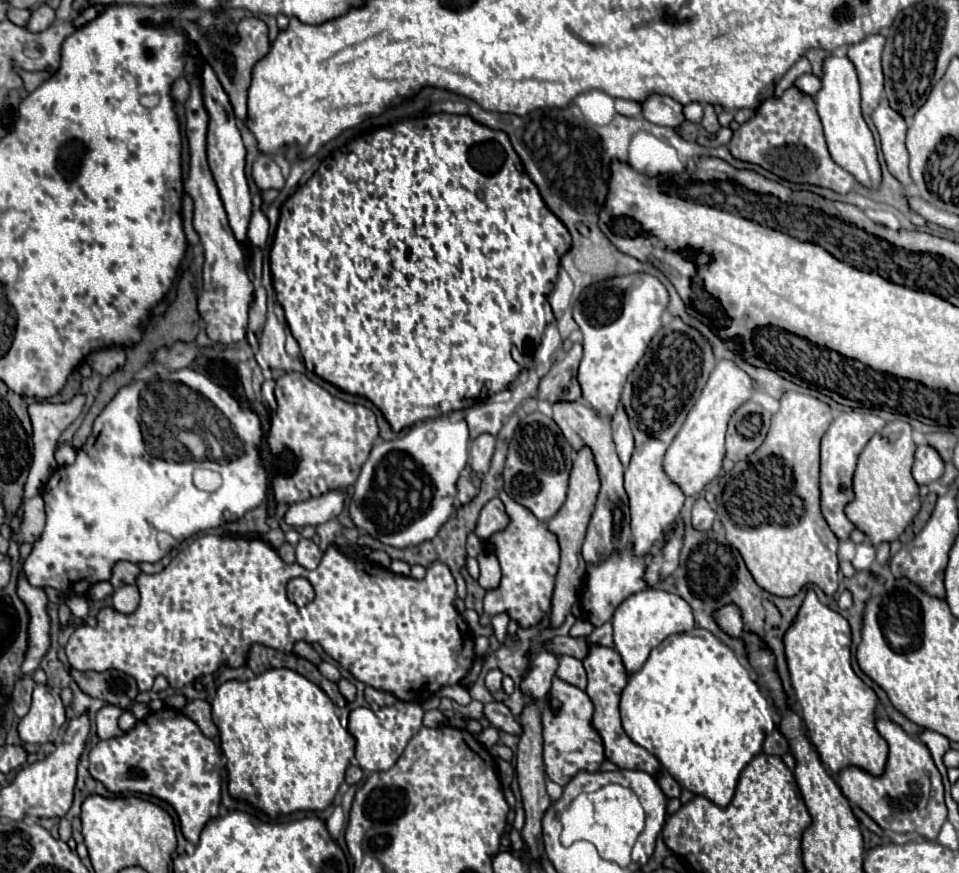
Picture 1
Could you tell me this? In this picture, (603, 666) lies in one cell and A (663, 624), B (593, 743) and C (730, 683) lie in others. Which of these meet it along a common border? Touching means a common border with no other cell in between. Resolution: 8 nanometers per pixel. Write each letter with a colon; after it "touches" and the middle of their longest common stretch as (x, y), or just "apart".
A: touches (622, 660)
B: touches (593, 726)
C: touches (626, 732)

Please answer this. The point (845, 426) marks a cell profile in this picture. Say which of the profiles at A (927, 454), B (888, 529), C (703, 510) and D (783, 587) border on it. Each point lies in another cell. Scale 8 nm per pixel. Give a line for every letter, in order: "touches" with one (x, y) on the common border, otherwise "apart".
A: apart
B: touches (852, 479)
C: apart
D: touches (819, 486)

